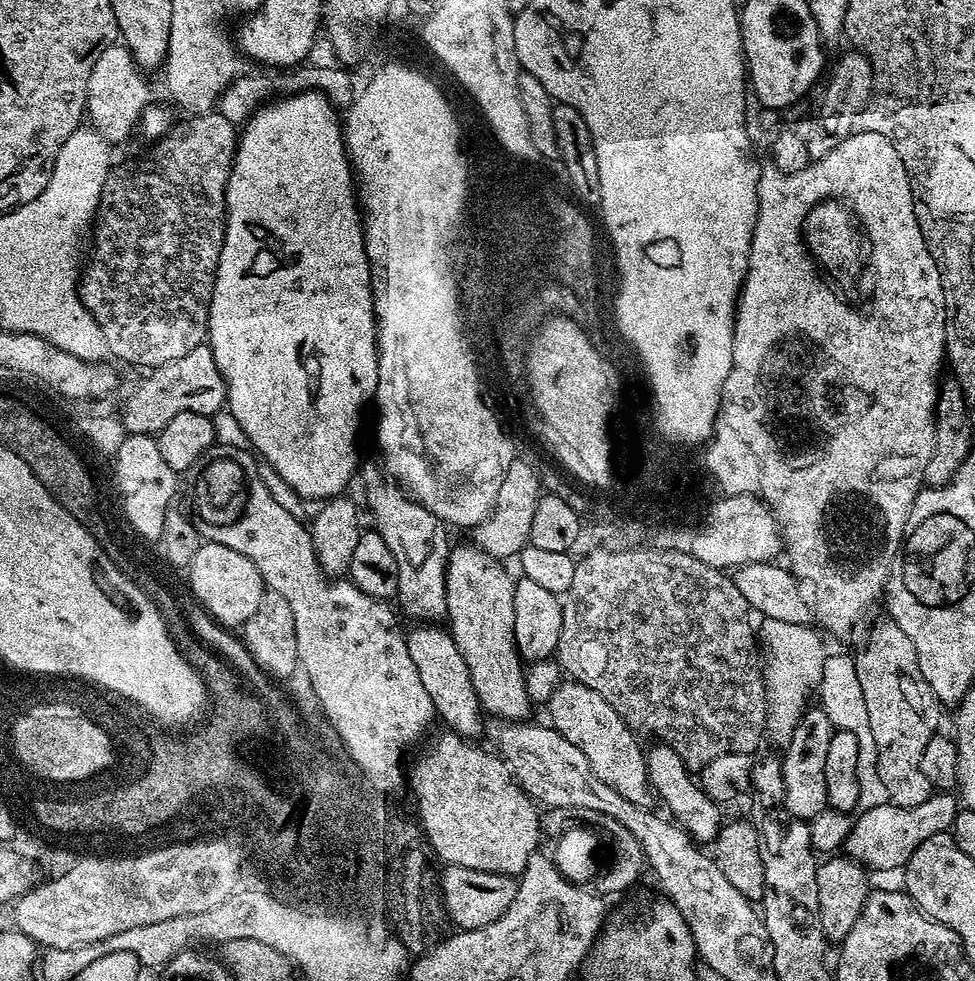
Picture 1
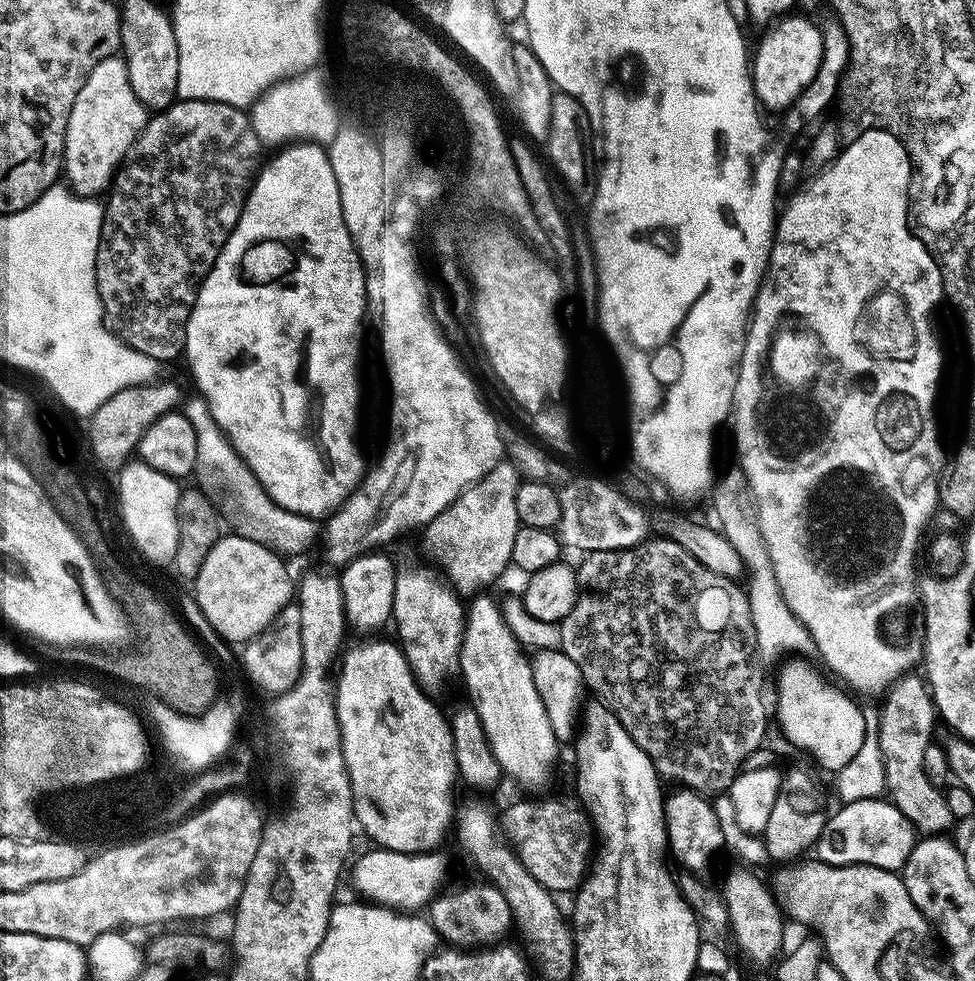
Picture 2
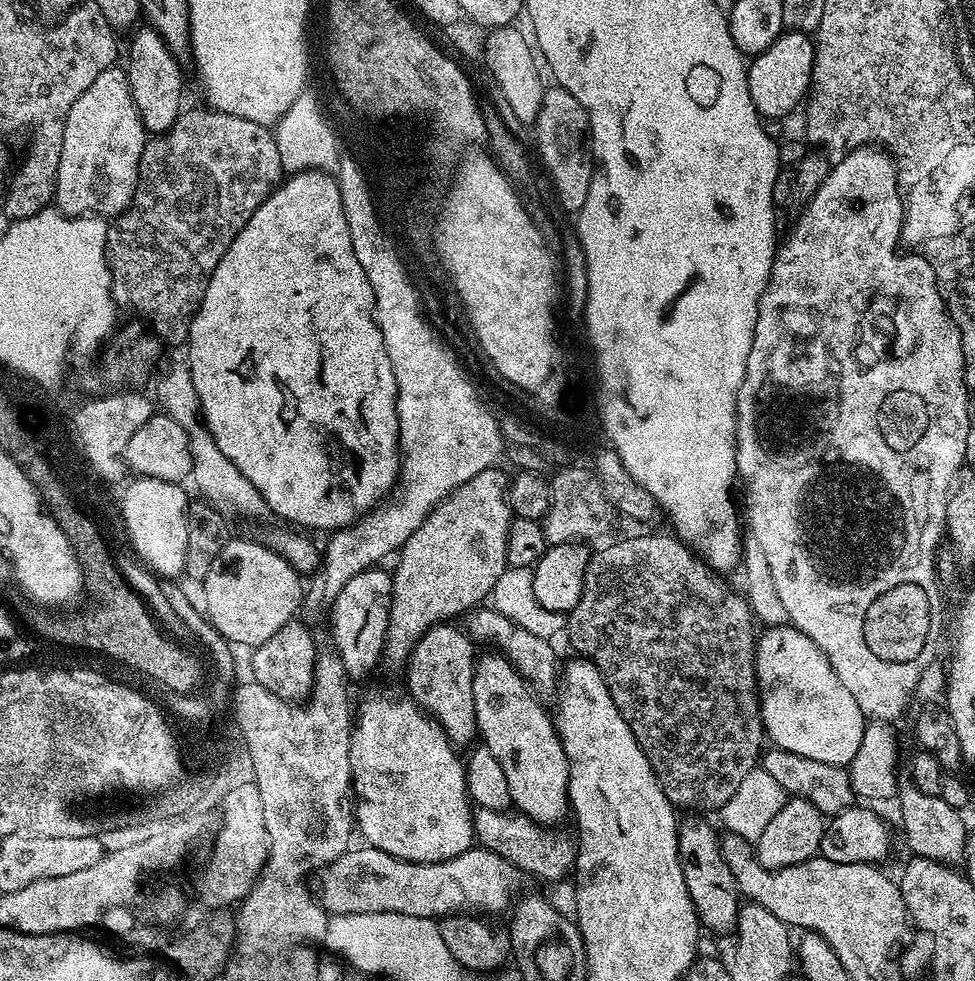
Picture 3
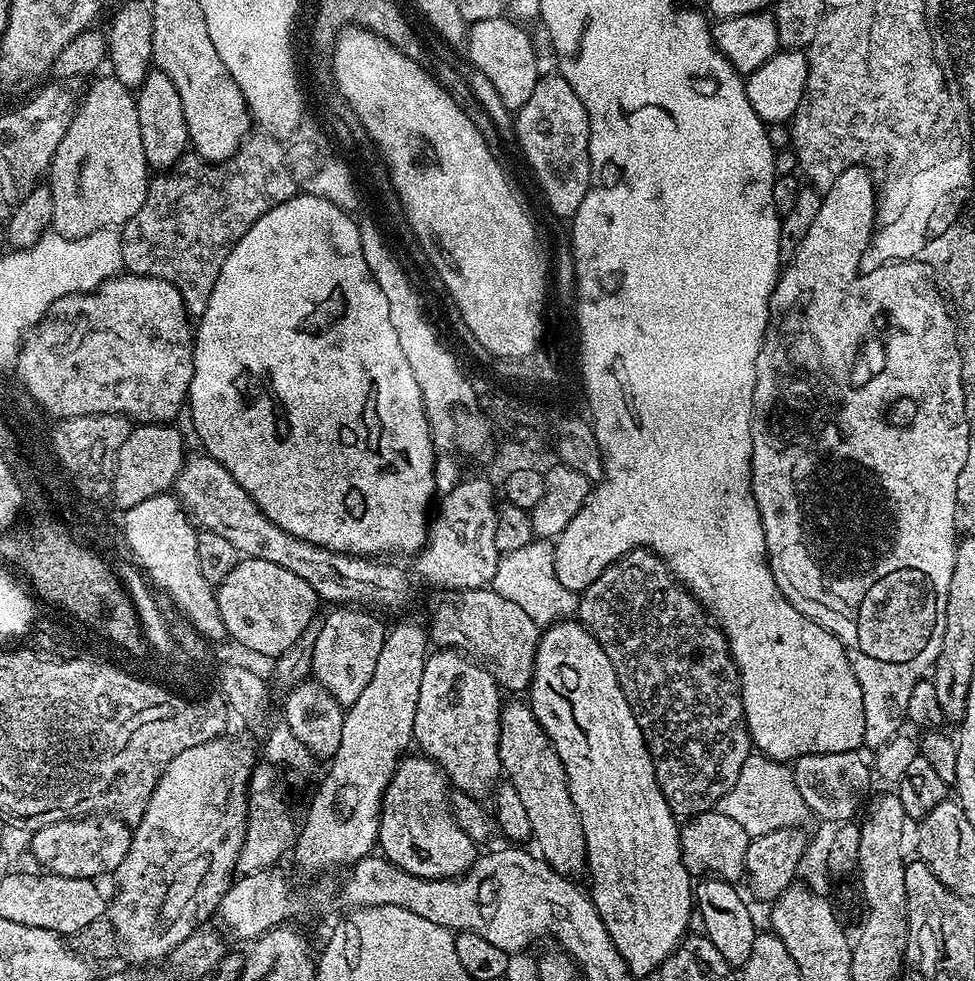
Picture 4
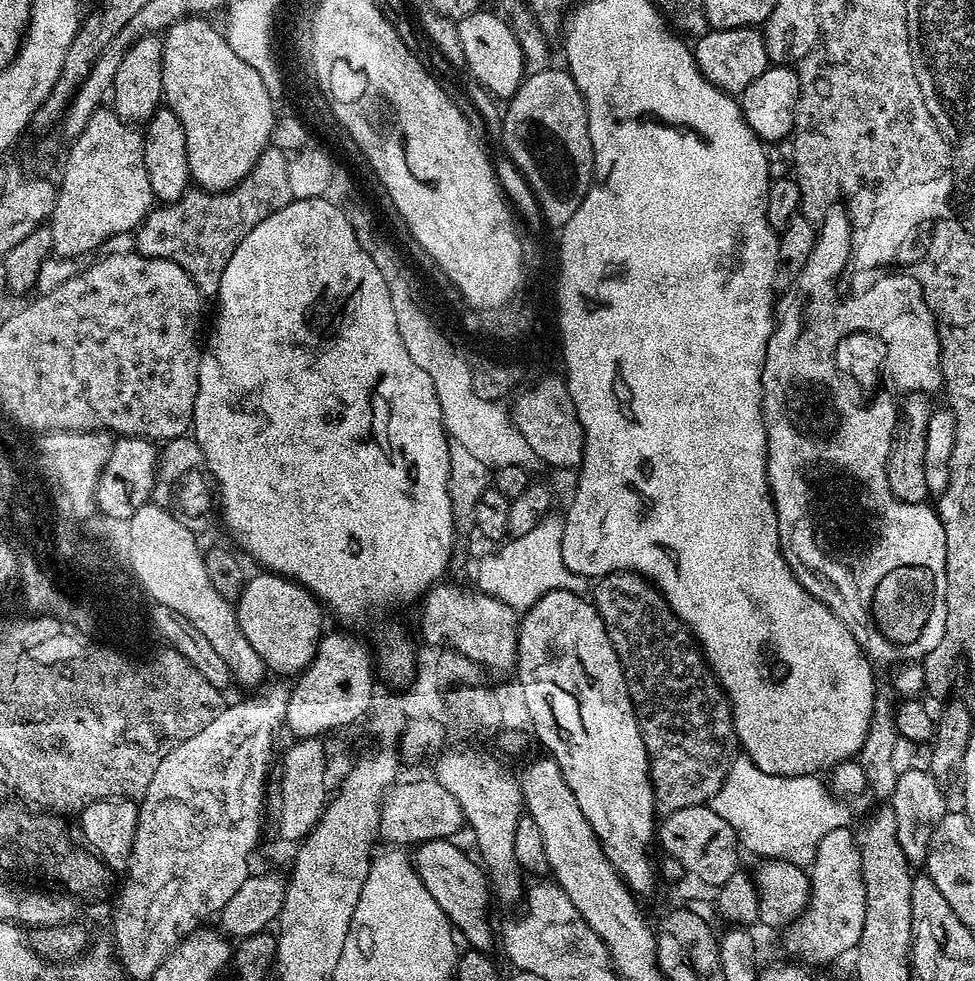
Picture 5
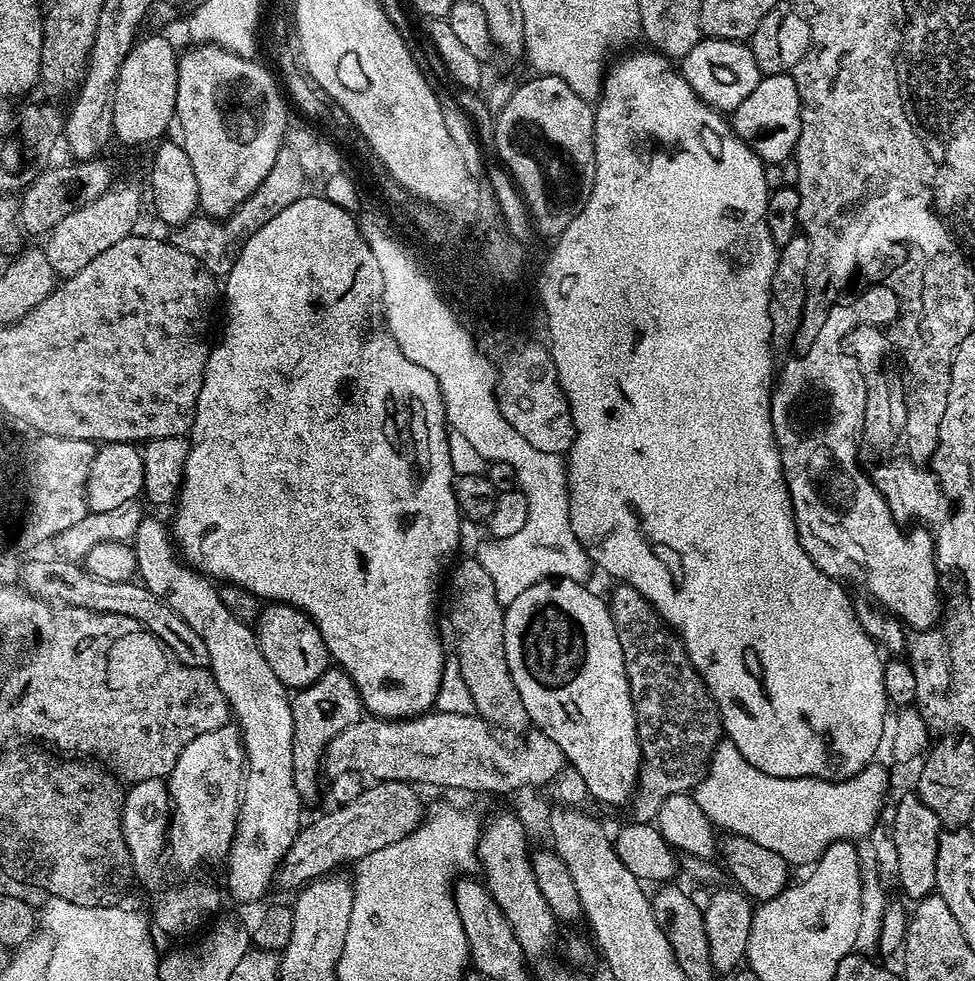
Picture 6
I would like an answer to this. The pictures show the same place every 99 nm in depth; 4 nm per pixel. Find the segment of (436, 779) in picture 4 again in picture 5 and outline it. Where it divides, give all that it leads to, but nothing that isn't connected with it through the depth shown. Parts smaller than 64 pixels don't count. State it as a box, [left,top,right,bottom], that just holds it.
[414,839,494,950]

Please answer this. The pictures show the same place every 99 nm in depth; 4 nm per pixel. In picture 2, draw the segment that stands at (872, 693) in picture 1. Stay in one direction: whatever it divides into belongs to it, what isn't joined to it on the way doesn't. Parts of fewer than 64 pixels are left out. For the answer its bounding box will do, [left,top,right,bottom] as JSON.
[879,674,954,834]

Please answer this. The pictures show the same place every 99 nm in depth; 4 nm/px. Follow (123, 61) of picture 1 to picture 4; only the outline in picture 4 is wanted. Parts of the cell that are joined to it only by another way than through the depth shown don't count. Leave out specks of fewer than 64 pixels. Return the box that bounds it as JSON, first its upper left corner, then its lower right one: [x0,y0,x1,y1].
[46,75,150,238]

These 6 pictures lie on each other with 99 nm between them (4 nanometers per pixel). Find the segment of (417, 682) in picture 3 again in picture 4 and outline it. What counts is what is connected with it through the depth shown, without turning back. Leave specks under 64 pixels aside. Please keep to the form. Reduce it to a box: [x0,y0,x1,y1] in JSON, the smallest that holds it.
[414,650,502,798]

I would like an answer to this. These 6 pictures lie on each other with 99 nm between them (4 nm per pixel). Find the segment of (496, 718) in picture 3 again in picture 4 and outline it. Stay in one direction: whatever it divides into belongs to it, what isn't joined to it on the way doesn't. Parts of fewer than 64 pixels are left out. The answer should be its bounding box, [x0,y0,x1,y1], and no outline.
[500,703,586,873]

